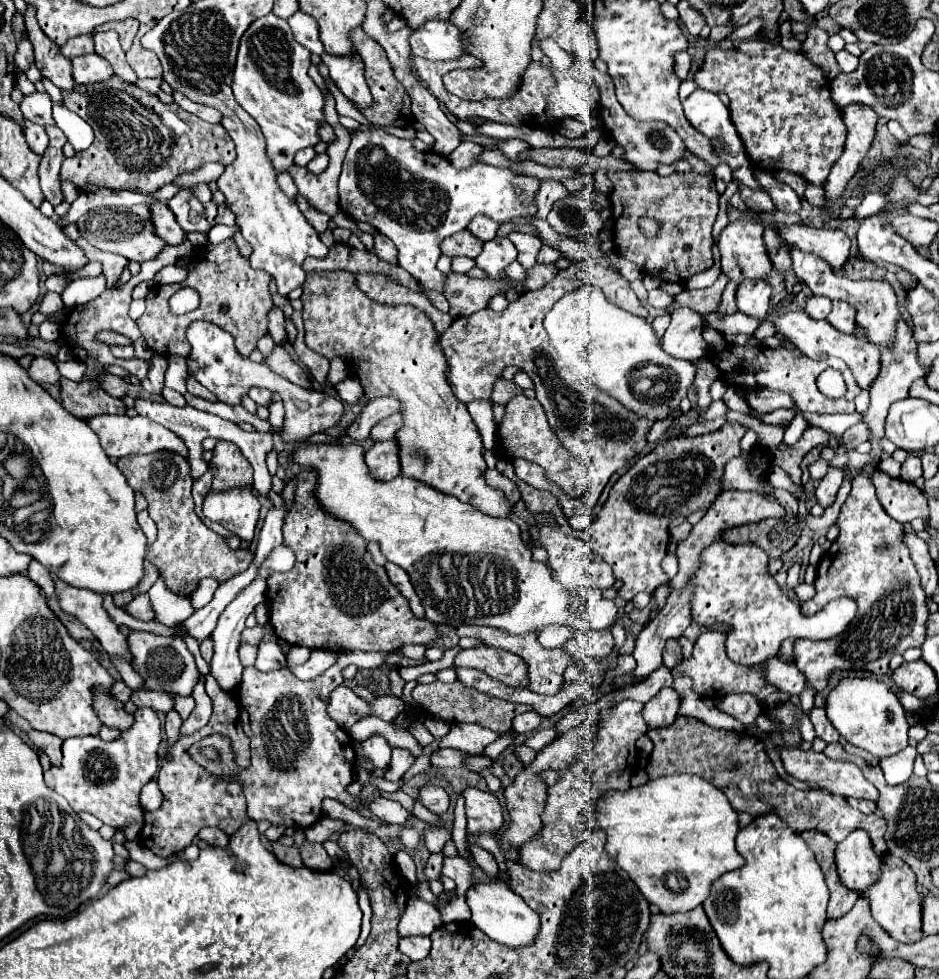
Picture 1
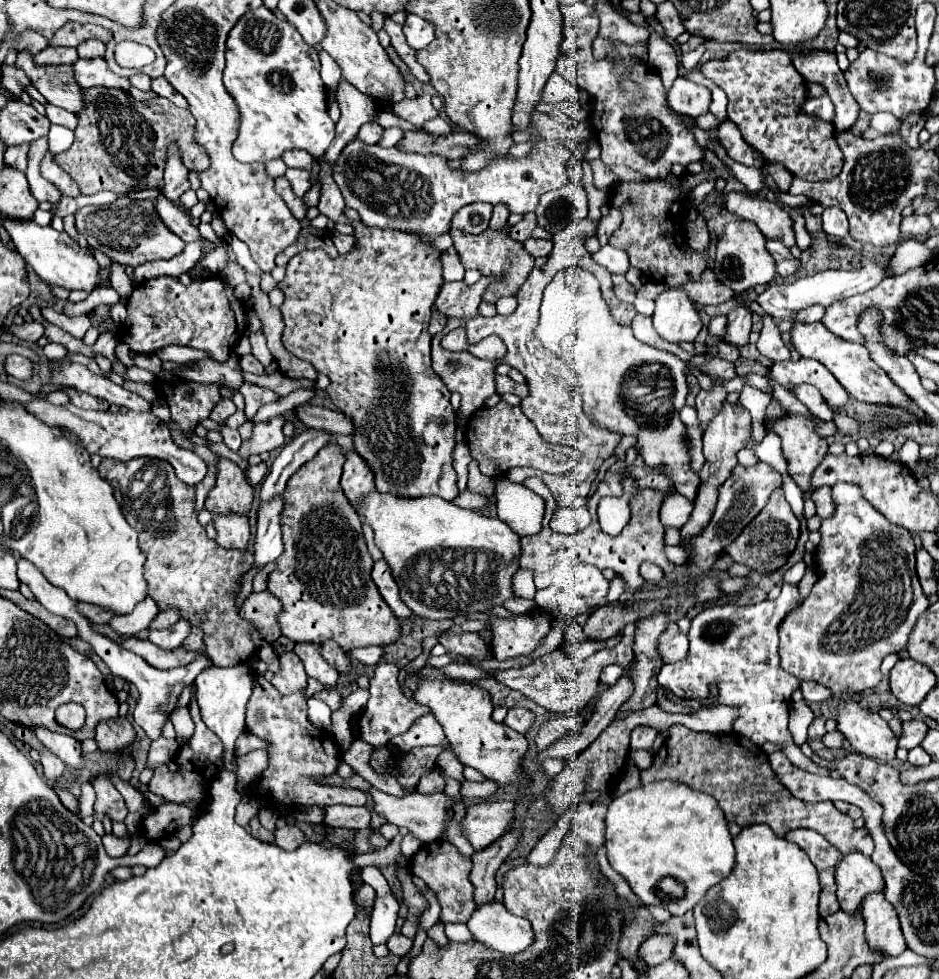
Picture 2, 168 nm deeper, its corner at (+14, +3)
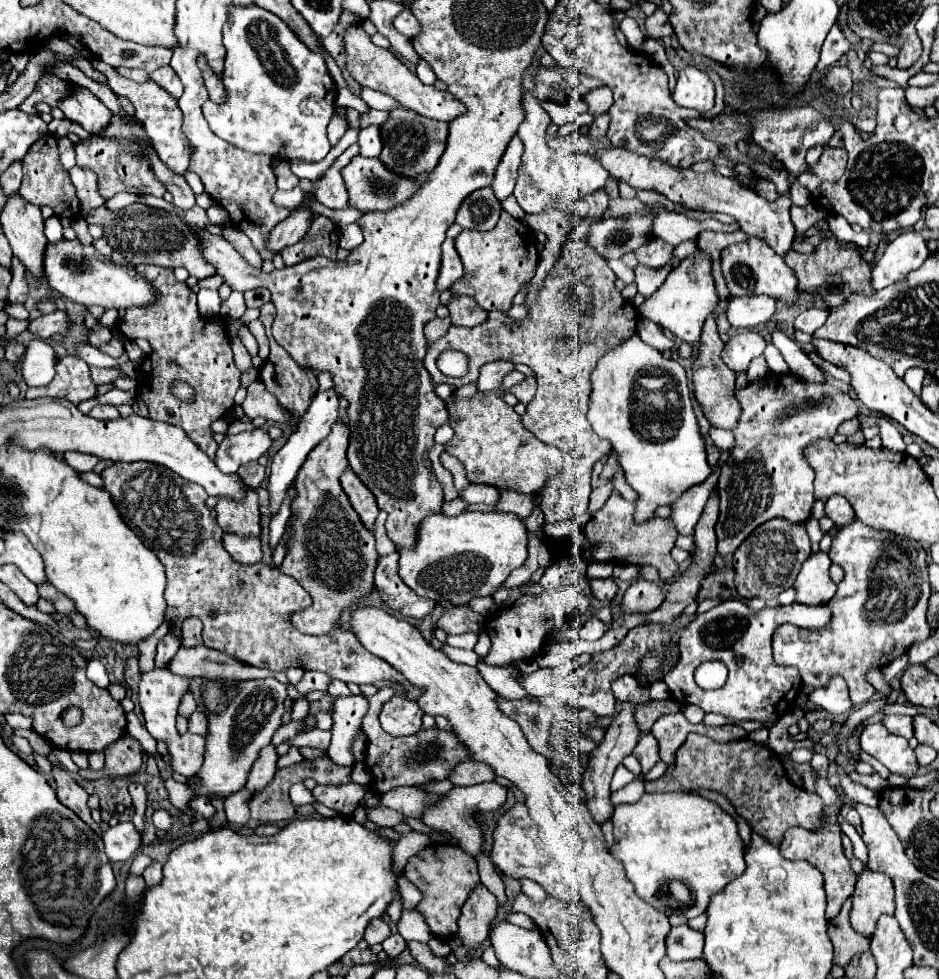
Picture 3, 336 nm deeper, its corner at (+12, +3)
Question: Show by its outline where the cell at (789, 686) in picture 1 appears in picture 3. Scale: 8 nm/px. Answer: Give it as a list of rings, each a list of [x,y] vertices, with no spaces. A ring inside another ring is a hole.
[[[834,676],[824,688],[816,688],[812,692],[812,702],[830,714],[844,714],[852,708],[848,686],[842,676]]]

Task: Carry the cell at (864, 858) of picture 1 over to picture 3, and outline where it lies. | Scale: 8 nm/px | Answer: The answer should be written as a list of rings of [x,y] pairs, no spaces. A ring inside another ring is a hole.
[[[864,870],[858,876],[856,890],[852,896],[850,922],[852,928],[866,938],[876,930],[876,922],[882,914],[894,914],[894,888],[888,876]]]

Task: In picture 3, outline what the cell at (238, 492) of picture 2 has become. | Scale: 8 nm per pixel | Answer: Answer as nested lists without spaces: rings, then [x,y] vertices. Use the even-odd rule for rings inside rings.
[[[248,490],[244,502],[232,502],[228,498],[220,498],[216,504],[216,520],[228,534],[252,536],[260,538],[260,512],[258,512],[258,494]]]

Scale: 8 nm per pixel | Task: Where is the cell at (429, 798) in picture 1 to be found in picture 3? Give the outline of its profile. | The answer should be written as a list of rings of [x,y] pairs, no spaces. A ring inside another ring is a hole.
[[[466,760],[464,764],[458,764],[450,776],[450,782],[456,786],[472,786],[480,782],[492,782],[496,778],[492,766],[476,760]]]

